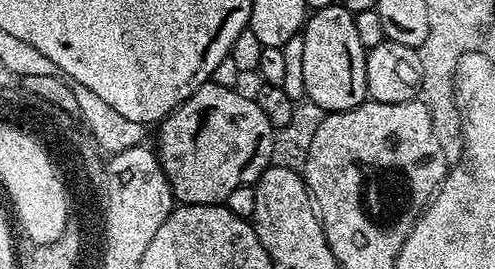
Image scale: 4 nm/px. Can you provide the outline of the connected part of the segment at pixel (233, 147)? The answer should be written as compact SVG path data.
M218 81L203 83L184 103L179 103L159 124L160 144L155 144L156 156L172 186L175 202L223 204L234 189L255 184L260 174L272 163L274 129L266 121L255 98L239 95L239 90L224 87Z

